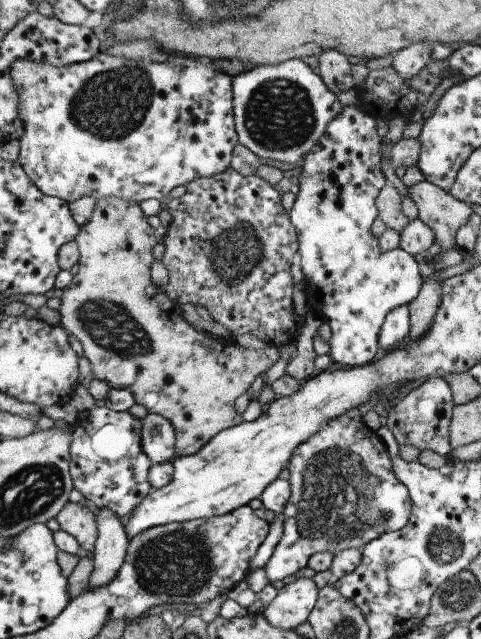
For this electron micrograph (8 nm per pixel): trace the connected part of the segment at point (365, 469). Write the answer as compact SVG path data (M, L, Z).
M350 408L350 411L342 412L341 416L338 416L335 420L330 420L330 423L326 424L321 431L314 432L313 436L310 436L310 439L307 439L305 443L298 444L298 449L294 452L293 459L288 467L291 475L289 482L292 484L293 494L284 513L285 532L283 538L280 540L278 546L276 546L274 555L270 558L268 565L265 567L269 584L277 580L284 580L284 578L296 574L300 568L307 566L306 560L309 560L316 552L327 551L334 555L336 552L344 550L344 548L360 548L362 550L366 544L369 544L383 533L400 530L400 528L403 528L404 524L406 524L406 520L408 520L408 514L410 514L411 508L408 492L391 474L390 460L388 456L386 456L385 445L377 434L370 428L367 428L364 422L360 420L360 412L358 412L357 408Z

